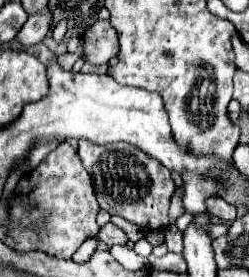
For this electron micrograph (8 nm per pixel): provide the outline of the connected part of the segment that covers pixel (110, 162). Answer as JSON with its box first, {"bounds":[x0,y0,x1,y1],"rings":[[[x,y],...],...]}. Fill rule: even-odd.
{"bounds":[78,139,176,231],"rings":[[[82,139],[78,145],[78,155],[84,163],[84,169],[92,177],[98,203],[104,211],[110,215],[120,215],[146,231],[168,227],[168,207],[176,187],[170,171],[162,167],[162,163],[150,159],[150,155],[138,151],[138,147],[130,147],[128,143],[96,145]]]}

